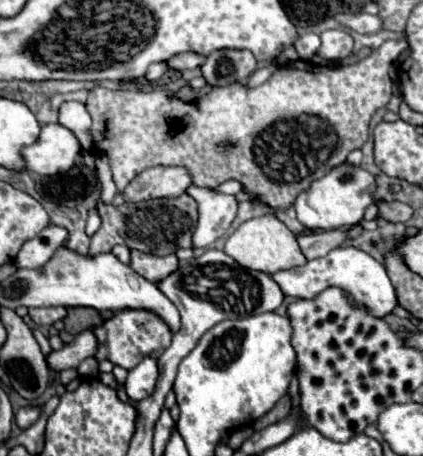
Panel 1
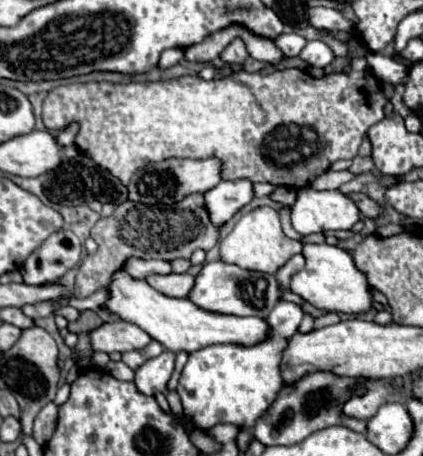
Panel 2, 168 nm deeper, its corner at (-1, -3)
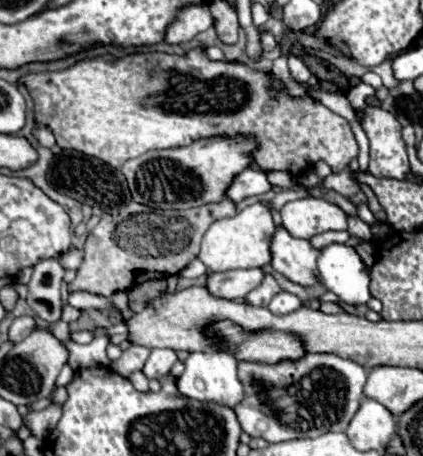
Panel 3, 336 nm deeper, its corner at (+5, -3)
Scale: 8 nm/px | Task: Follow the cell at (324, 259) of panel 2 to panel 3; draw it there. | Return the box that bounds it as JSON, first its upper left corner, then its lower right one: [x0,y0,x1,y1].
[271,227,323,289]

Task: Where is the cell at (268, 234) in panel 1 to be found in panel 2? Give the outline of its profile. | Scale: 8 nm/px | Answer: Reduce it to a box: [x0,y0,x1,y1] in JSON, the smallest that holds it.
[219,207,301,275]

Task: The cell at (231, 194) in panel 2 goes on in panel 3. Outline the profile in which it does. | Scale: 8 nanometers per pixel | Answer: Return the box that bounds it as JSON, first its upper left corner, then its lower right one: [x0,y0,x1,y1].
[225,167,271,203]

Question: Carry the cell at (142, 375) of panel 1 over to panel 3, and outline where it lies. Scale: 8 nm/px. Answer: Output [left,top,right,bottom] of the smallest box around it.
[143,349,177,379]

